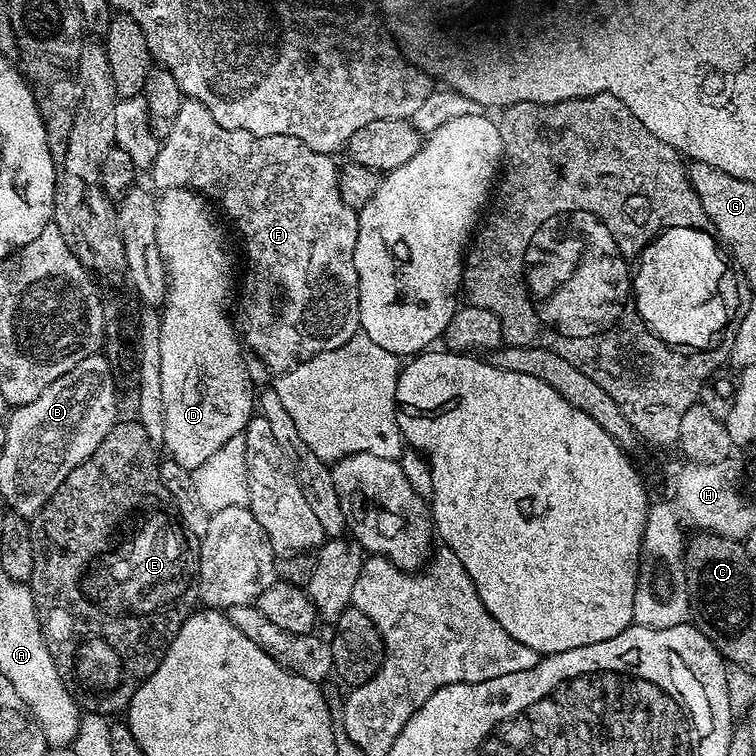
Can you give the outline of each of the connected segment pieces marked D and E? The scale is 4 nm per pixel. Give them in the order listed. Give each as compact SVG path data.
M169 188L159 193L156 201L156 213L158 214L158 250L164 259L164 269L168 275L168 292L164 295L162 311L159 313L161 320L161 352L162 352L162 401L165 407L165 436L163 447L168 447L167 455L174 462L178 462L183 468L189 470L202 466L214 450L222 450L230 438L241 435L244 427L252 421L254 415L254 392L252 396L252 376L248 373L248 364L244 361L245 349L242 347L241 337L238 335L238 328L232 325L228 317L228 311L232 308L232 287L238 284L238 268L232 265L232 252L228 249L228 240L224 237L224 228L216 221L212 213L213 205L199 192L190 188Z
M132 418L121 419L112 427L110 434L102 438L102 446L98 446L98 450L94 450L94 454L90 454L90 458L83 460L77 468L70 470L62 486L54 490L54 494L44 503L42 510L38 510L30 520L29 536L30 542L33 543L33 572L30 587L36 616L40 620L40 629L46 646L52 644L49 648L50 658L54 658L54 666L58 666L58 674L66 690L84 712L99 712L100 715L107 717L111 717L112 712L123 713L134 698L140 680L155 668L164 646L170 639L174 639L172 634L180 627L180 620L188 619L198 604L198 556L193 545L192 548L188 545L190 537L184 531L184 525L180 523L170 503L168 492L160 481L160 460L156 452L158 452L157 445L152 444L140 423Z

